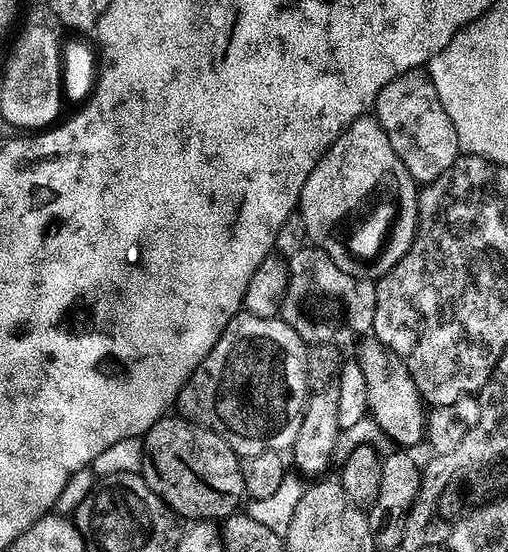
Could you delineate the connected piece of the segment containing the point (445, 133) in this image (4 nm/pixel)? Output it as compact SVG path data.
M424 70L408 71L397 75L377 94L375 118L378 125L387 133L391 149L403 161L407 173L411 173L413 182L424 185L435 181L459 157L459 144L455 125L443 109L435 87Z

